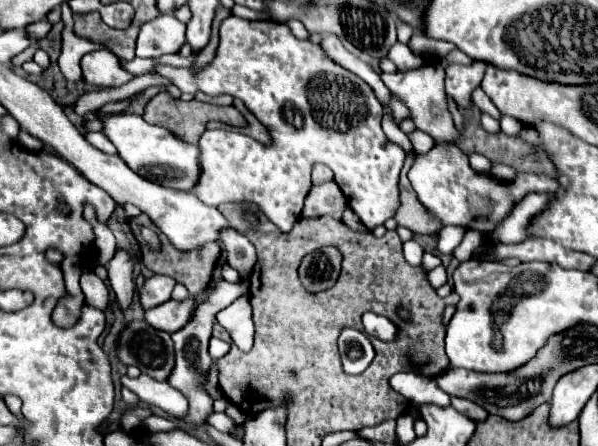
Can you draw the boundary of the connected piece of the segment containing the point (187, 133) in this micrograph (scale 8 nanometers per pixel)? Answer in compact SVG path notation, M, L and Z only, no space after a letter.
M167 92L163 94L163 100L149 100L149 112L145 112L143 118L149 124L167 128L169 132L173 132L179 140L183 140L187 144L197 144L197 140L205 132L205 124L209 120L219 120L229 126L245 126L245 118L239 114L239 110L235 106L215 106L215 104L199 102L199 100L191 100L191 102L173 100Z

